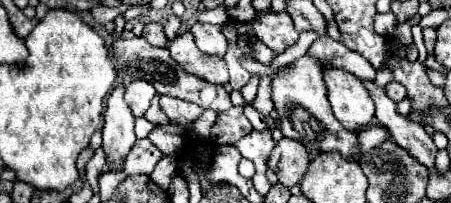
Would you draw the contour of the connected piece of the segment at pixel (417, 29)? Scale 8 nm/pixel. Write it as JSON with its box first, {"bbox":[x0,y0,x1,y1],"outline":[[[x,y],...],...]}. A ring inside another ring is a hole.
{"bbox":[411,24,428,70],"outline":[[[416,24],[412,27],[411,31],[413,35],[413,43],[419,52],[418,61],[421,64],[424,64],[424,69],[427,70],[427,67],[425,66],[425,60],[426,60],[428,53],[424,45],[422,30],[423,30],[422,27]]]}

